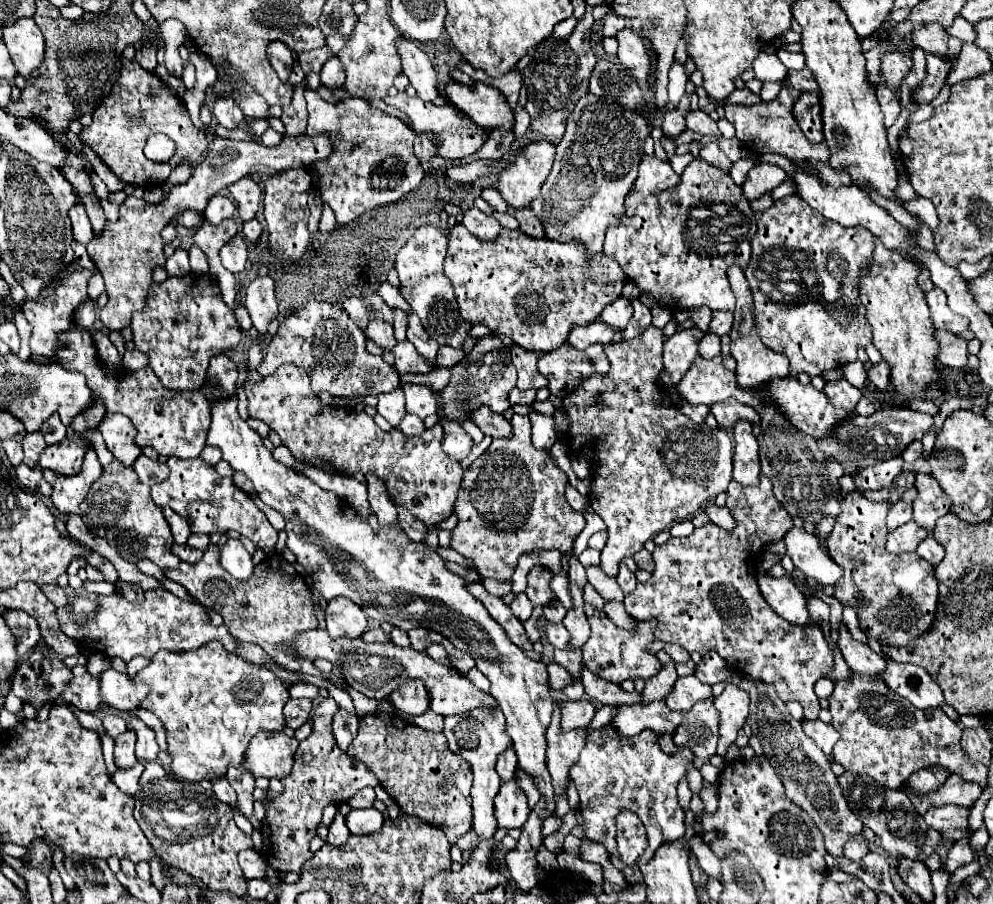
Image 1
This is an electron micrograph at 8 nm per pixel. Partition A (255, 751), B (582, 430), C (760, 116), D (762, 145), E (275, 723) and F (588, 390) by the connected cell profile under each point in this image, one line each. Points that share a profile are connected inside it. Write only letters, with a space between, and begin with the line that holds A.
A
B F
C D
E

